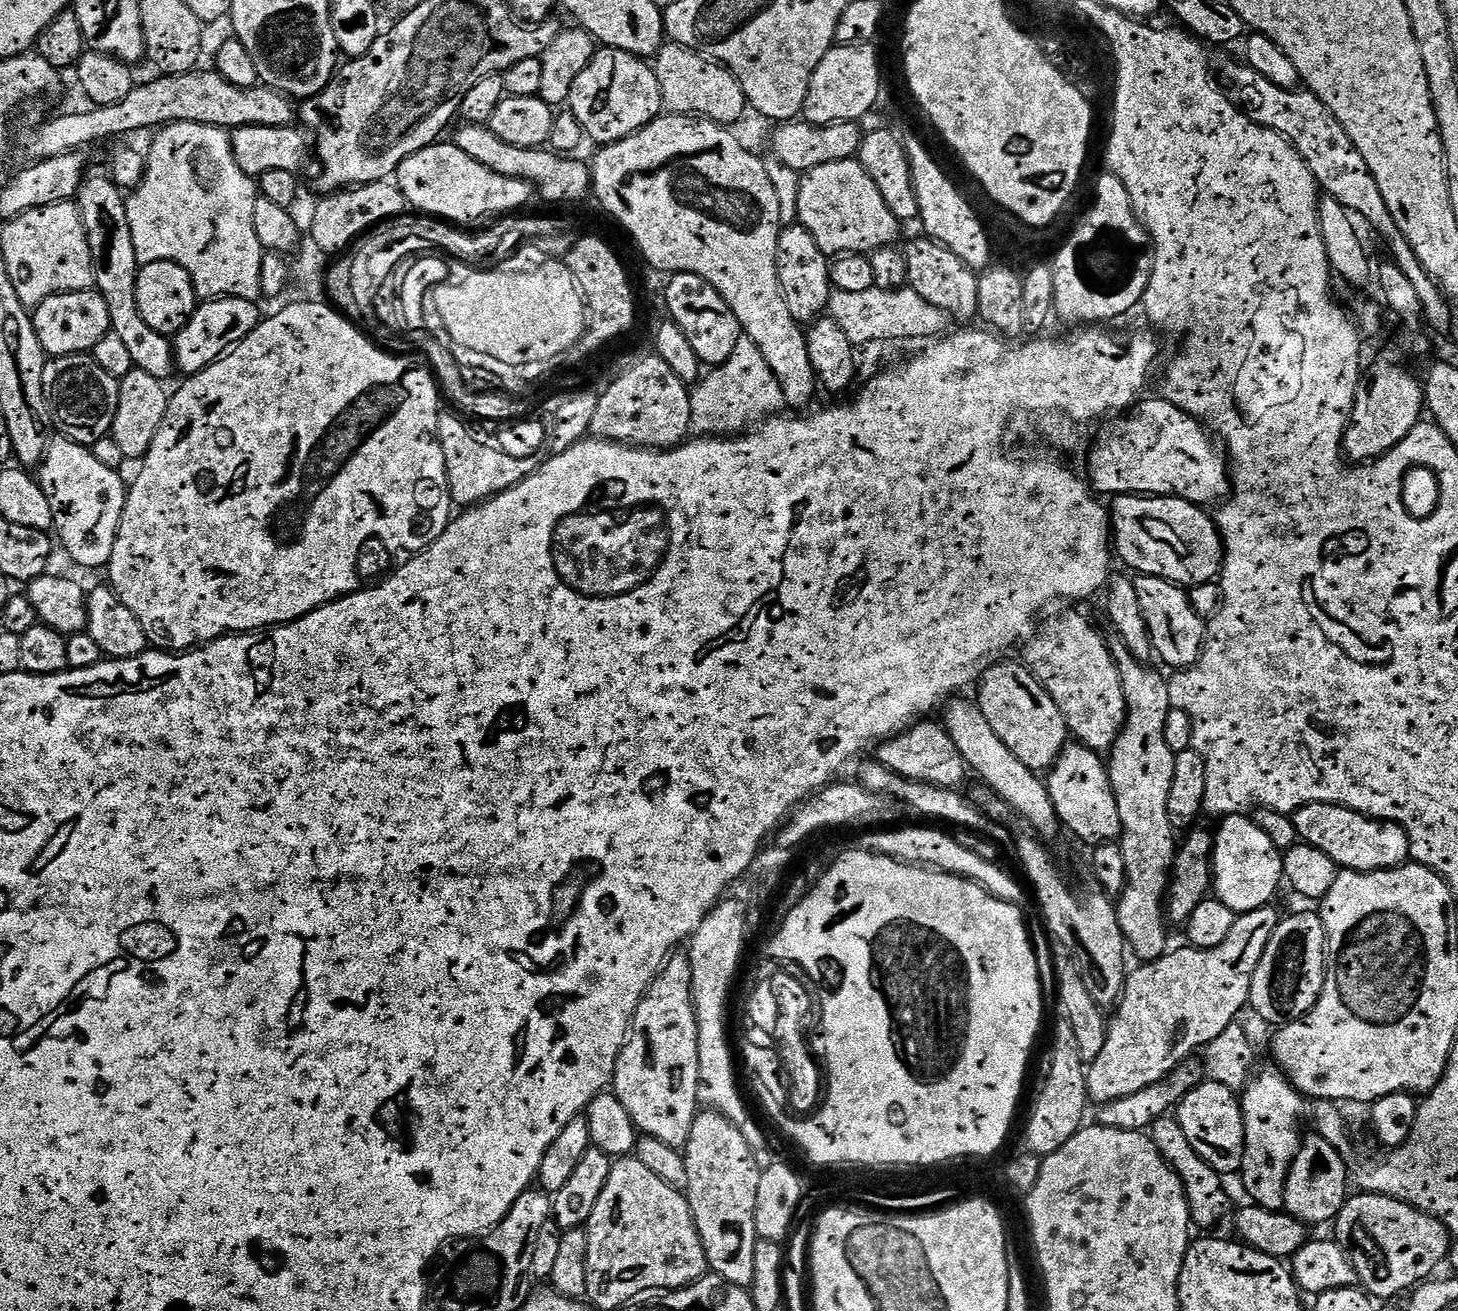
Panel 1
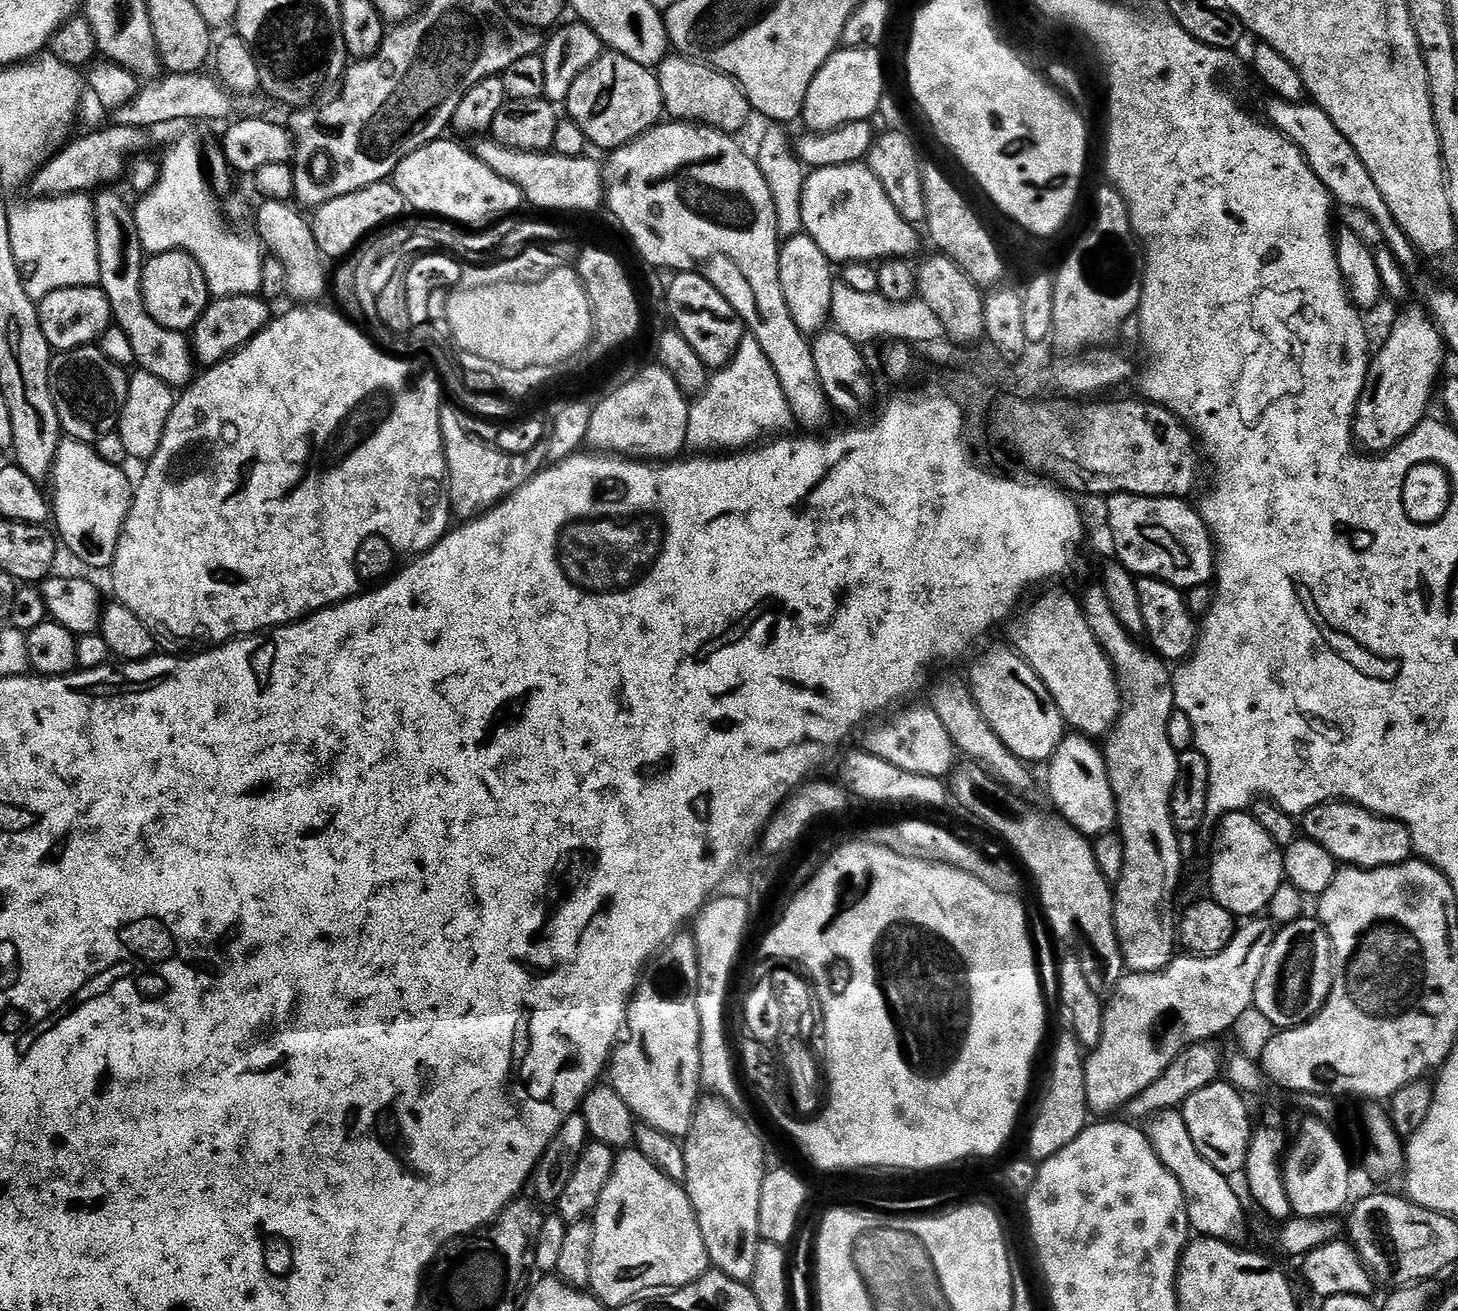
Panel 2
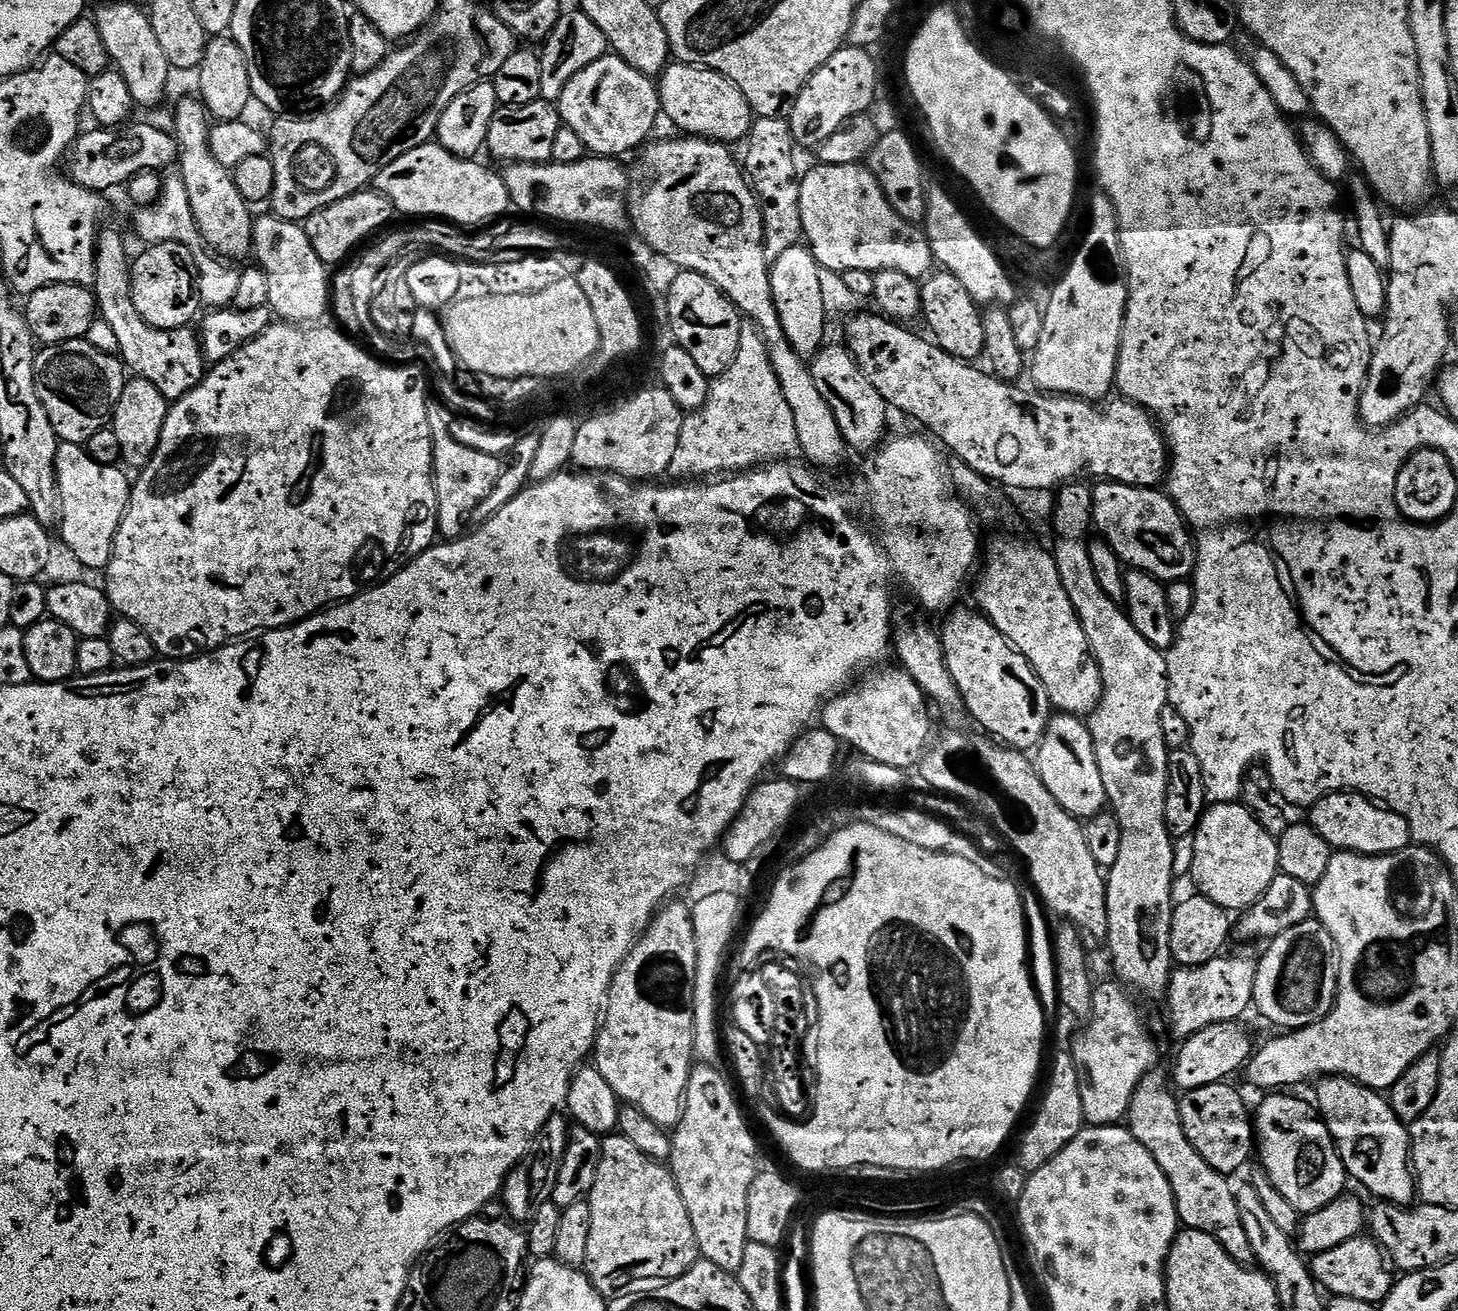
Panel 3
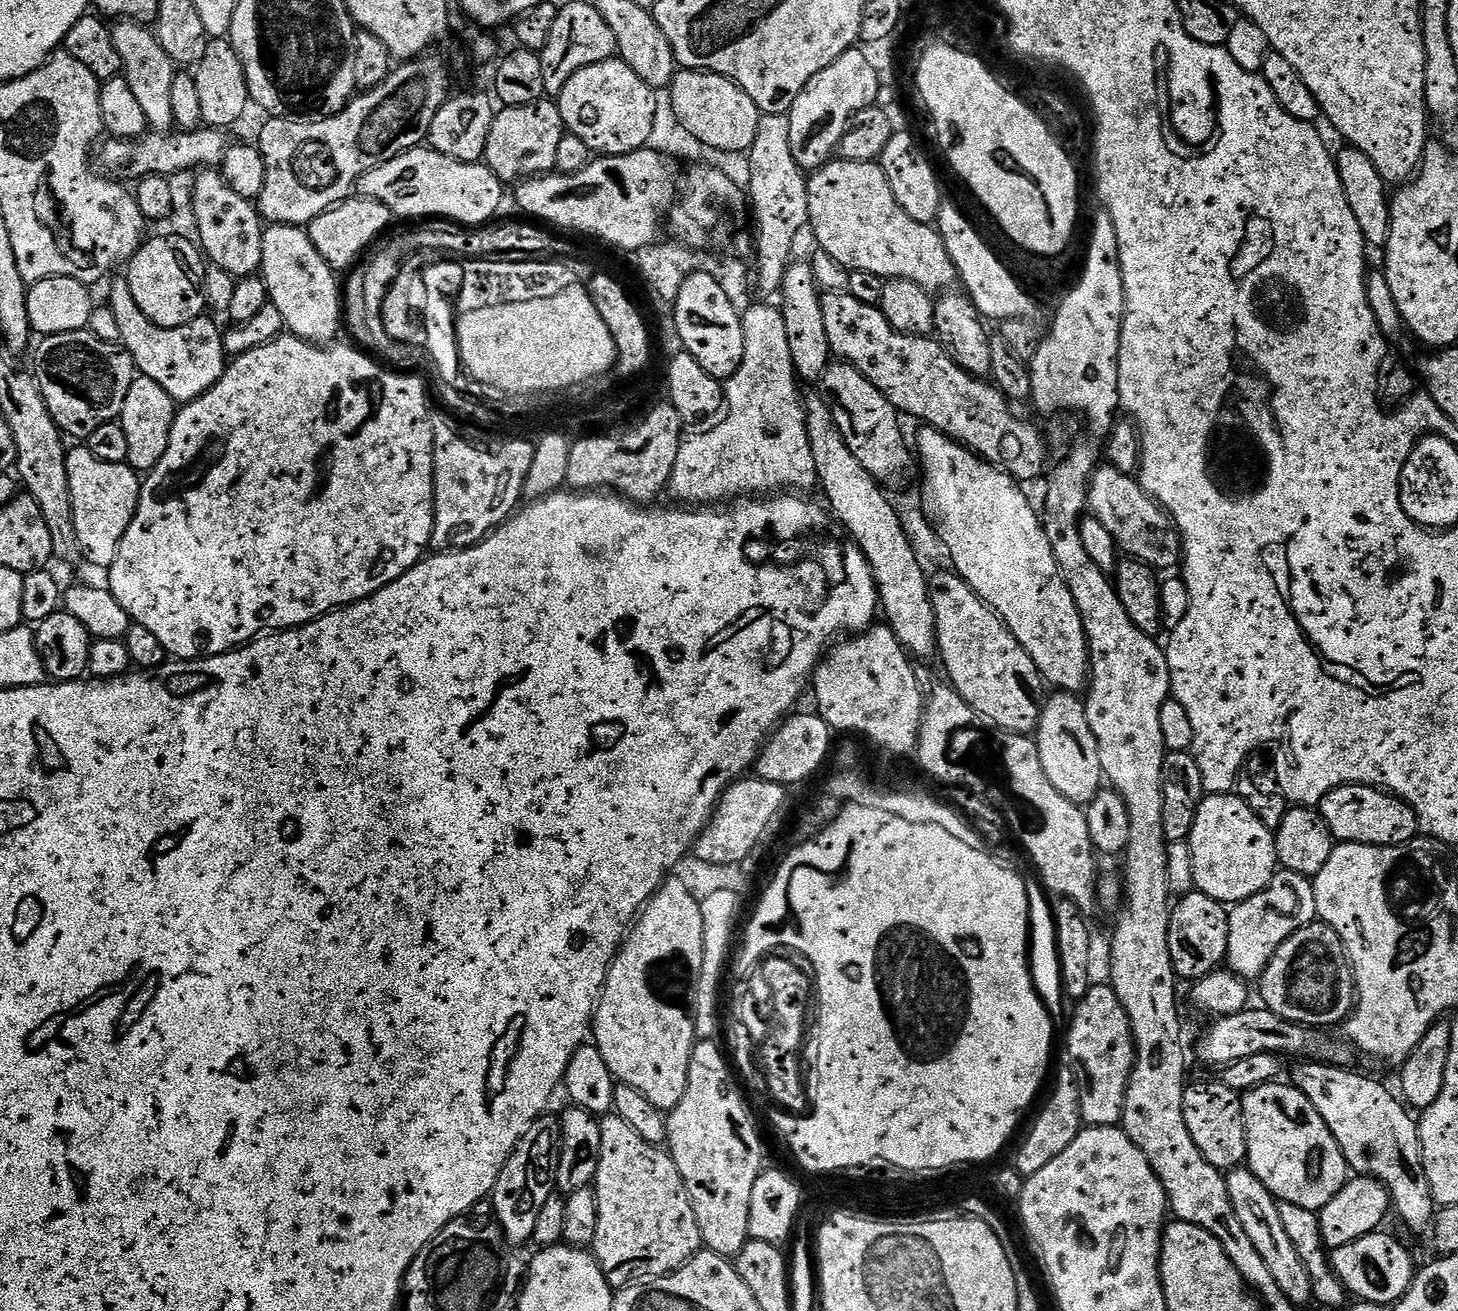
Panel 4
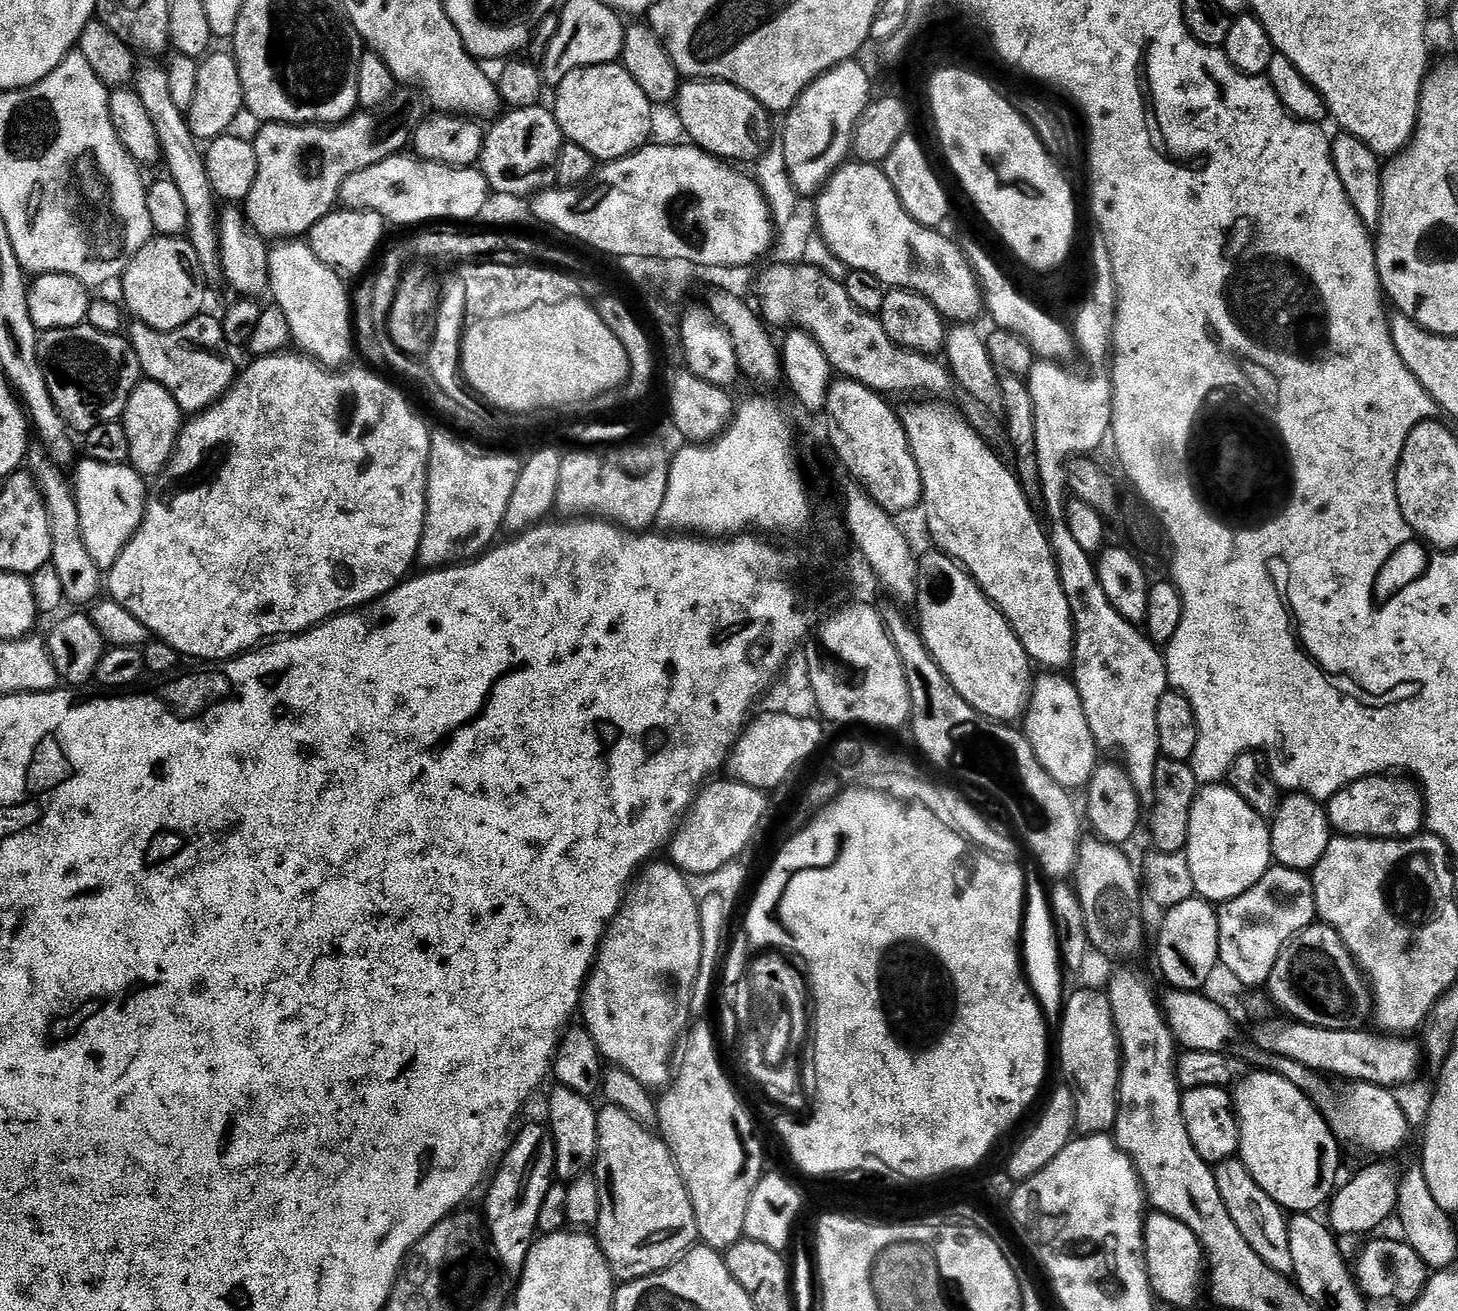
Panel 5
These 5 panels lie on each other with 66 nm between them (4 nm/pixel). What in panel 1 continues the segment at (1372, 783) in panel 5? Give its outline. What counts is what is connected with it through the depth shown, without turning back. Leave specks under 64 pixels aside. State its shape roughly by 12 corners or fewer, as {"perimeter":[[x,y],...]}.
{"perimeter":[[1342,804],[1291,813],[1301,841],[1337,869],[1409,863],[1408,831]]}

